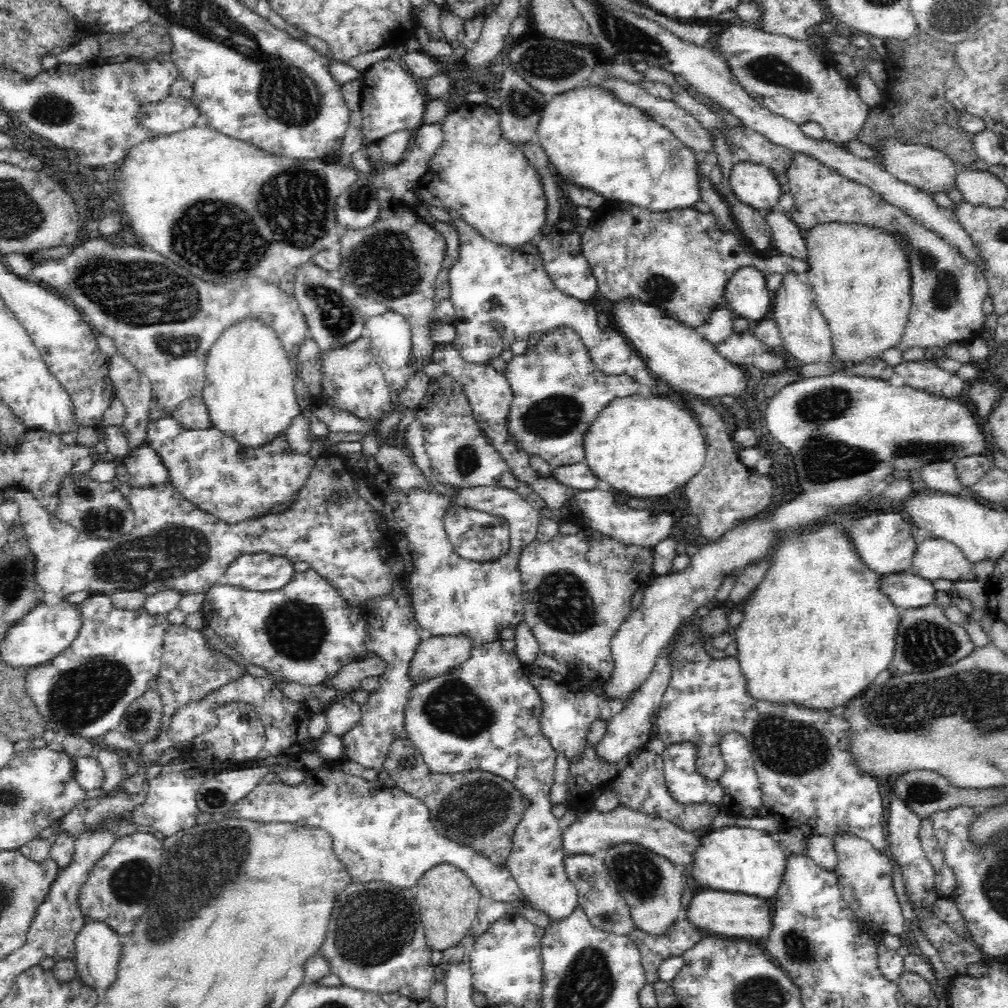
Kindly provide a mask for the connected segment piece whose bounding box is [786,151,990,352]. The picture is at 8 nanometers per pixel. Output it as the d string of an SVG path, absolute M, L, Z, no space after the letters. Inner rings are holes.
M798 151L793 153L786 178L789 192L794 198L791 208L791 220L802 232L816 226L818 222L828 222L828 220L838 220L839 222L849 222L849 224L871 224L871 226L881 226L890 231L900 231L908 239L908 251L910 251L910 267L912 267L912 306L908 316L907 325L897 348L905 352L908 348L943 348L945 344L951 342L965 343L966 341L980 337L990 321L987 320L982 302L988 293L988 280L980 276L977 268L957 249L954 245L946 242L935 232L926 229L909 214L906 214L898 205L886 201L880 193L874 189L858 183L850 177L846 177L836 169L826 165L822 159Z

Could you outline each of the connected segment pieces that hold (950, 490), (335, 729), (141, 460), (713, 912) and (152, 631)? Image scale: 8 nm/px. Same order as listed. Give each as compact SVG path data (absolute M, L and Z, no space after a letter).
M934 460L924 464L917 472L919 478L926 483L928 490L937 490L937 492L946 492L947 494L966 493L956 474L955 462L951 460Z
M349 694L339 695L332 705L324 712L328 730L338 737L350 732L361 719L361 705L356 703Z
M146 441L140 443L139 448L132 450L124 460L117 460L116 477L125 489L169 482L168 470L162 458Z
M703 889L700 894L693 894L686 911L687 920L704 930L707 935L716 935L726 939L766 939L775 926L775 901L768 897L746 893L714 890L704 892Z
M92 594L88 598L84 599L78 607L82 609L82 628L78 632L78 638L74 640L68 648L62 654L55 656L52 660L48 662L39 664L38 666L31 667L26 676L26 686L28 687L28 693L34 703L38 706L38 712L42 716L46 717L48 721L48 729L53 729L58 733L59 737L63 736L84 736L84 738L95 738L97 741L100 740L101 736L104 736L107 732L112 732L120 724L122 717L126 714L126 709L128 706L137 700L140 696L143 696L148 689L153 687L155 682L155 676L158 674L158 669L161 667L161 654L162 654L162 645L164 642L164 635L166 634L166 629L171 625L168 620L167 615L162 613L152 613L148 612L148 609L142 605L137 609L127 609L122 607L116 607L112 603L112 599L107 594Z

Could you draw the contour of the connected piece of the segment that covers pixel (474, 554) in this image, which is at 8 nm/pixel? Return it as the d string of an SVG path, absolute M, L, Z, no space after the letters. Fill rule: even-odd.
M450 508L444 516L446 534L457 554L474 562L494 561L507 554L510 548L510 531L504 517L474 508Z

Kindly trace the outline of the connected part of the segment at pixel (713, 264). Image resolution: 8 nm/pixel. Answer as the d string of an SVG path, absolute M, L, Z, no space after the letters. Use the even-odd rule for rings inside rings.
M607 199L602 206L593 210L590 221L590 226L581 234L581 249L594 271L594 277L598 279L598 290L602 298L608 302L637 300L642 304L650 304L663 310L668 318L695 329L701 327L710 313L721 306L728 281L740 267L756 266L764 274L786 274L794 270L805 275L809 271L806 261L790 254L781 253L771 257L761 253L746 253L734 232L726 230L712 212L700 212L693 207L654 211L630 201Z

